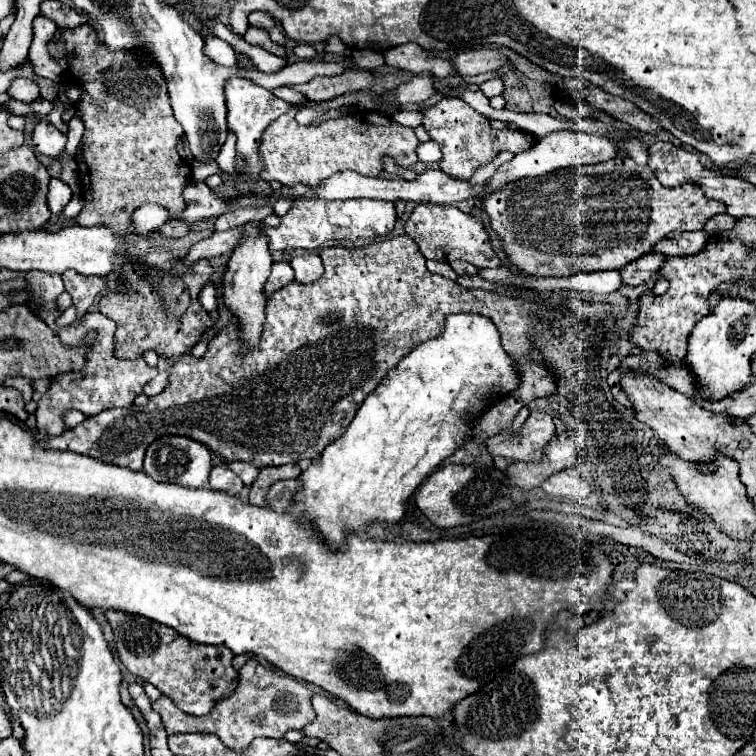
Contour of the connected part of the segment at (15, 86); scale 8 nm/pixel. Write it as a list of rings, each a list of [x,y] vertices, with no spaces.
[[[16,78],[16,80],[10,84],[8,94],[10,94],[14,100],[26,102],[26,104],[32,104],[32,102],[40,100],[40,88],[38,88],[32,80],[26,80],[26,78]]]

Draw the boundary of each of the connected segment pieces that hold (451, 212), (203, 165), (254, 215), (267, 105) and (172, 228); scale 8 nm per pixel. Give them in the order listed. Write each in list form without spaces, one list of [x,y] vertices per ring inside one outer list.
[[[416,204],[406,226],[406,234],[420,246],[420,252],[428,260],[442,260],[450,262],[456,258],[462,258],[476,268],[496,268],[500,266],[498,256],[492,252],[490,236],[482,224],[480,218],[462,212],[456,206],[438,206],[438,204]]]
[[[192,160],[192,178],[194,180],[206,180],[208,176],[212,176],[212,170],[220,170],[216,162],[200,162],[200,160]]]
[[[264,206],[264,208],[238,208],[238,210],[230,210],[226,214],[222,214],[216,220],[216,230],[230,230],[236,226],[242,226],[248,220],[264,220],[266,216],[274,214],[272,206]]]
[[[234,76],[228,80],[228,84],[224,86],[224,94],[226,94],[226,108],[228,108],[228,130],[236,134],[238,142],[236,142],[236,152],[242,158],[242,176],[246,178],[248,186],[252,192],[256,192],[256,184],[262,178],[262,156],[260,156],[260,138],[264,134],[264,130],[278,118],[282,116],[290,104],[276,98],[270,90],[260,88],[258,84],[252,84],[252,80],[242,78],[242,76]]]
[[[174,218],[174,220],[168,220],[168,224],[164,224],[160,228],[160,232],[170,236],[170,238],[182,238],[182,236],[186,236],[190,232],[190,224],[184,224],[184,220]]]

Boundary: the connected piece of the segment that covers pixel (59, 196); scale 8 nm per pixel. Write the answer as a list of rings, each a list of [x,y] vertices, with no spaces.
[[[52,178],[50,180],[50,190],[48,190],[48,208],[52,214],[60,214],[66,204],[70,202],[72,198],[72,188],[62,182],[60,178]]]

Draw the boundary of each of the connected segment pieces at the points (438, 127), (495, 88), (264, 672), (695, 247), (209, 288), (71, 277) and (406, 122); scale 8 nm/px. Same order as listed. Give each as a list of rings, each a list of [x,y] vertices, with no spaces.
[[[442,98],[432,106],[424,106],[422,114],[424,114],[424,128],[430,140],[438,142],[442,148],[442,160],[438,162],[442,172],[460,180],[468,180],[478,166],[488,164],[502,150],[510,150],[516,154],[532,146],[532,138],[526,132],[510,130],[510,128],[504,130],[490,128],[488,118],[478,114],[460,98]]]
[[[494,78],[494,80],[488,80],[488,82],[484,82],[482,86],[480,86],[480,90],[484,92],[484,96],[486,98],[492,98],[492,96],[498,96],[498,94],[502,94],[502,80],[498,80],[498,78]]]
[[[250,658],[240,670],[240,684],[230,698],[220,700],[206,716],[190,716],[174,706],[174,702],[166,696],[160,696],[152,702],[152,708],[162,716],[164,728],[168,734],[184,734],[184,732],[208,732],[216,734],[228,748],[236,752],[244,752],[254,738],[284,738],[284,734],[292,728],[302,730],[308,722],[314,720],[312,710],[312,692],[298,682],[296,678],[278,672],[276,668],[264,666],[258,660]]]
[[[704,230],[702,232],[682,232],[682,236],[674,240],[660,240],[652,250],[664,256],[690,256],[690,254],[704,250],[708,240],[710,236]]]
[[[212,282],[206,284],[206,288],[200,292],[200,302],[206,312],[212,312],[218,308],[218,296],[216,296],[216,288]]]
[[[72,270],[64,272],[62,280],[66,286],[66,292],[72,296],[72,304],[76,308],[76,320],[80,320],[90,310],[96,296],[106,286],[106,280],[100,276],[80,276],[78,272],[72,272]]]
[[[398,110],[394,114],[394,118],[402,124],[402,126],[410,126],[410,128],[416,128],[422,124],[422,114],[418,110]]]

